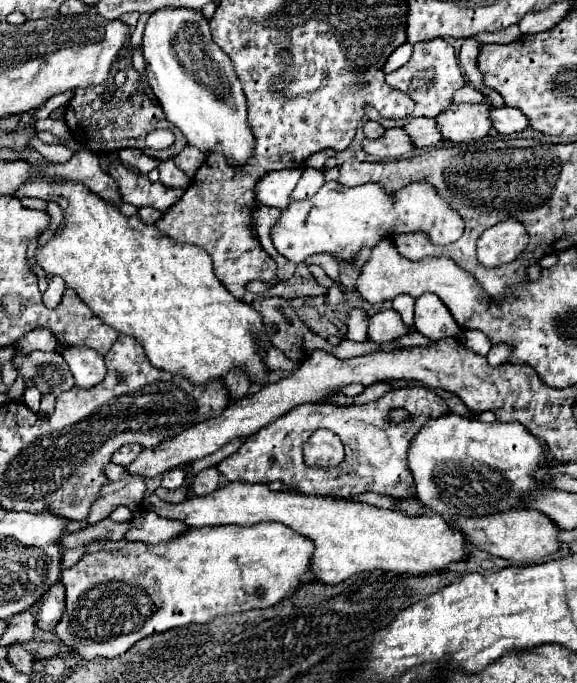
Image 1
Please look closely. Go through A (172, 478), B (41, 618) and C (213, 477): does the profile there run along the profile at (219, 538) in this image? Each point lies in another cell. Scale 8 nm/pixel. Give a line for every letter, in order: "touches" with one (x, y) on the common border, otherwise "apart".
A: apart
B: touches (64, 603)
C: apart

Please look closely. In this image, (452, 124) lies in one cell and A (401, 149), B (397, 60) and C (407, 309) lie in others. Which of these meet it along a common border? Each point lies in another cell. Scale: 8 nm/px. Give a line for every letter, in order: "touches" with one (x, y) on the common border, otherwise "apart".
A: apart
B: apart
C: apart

